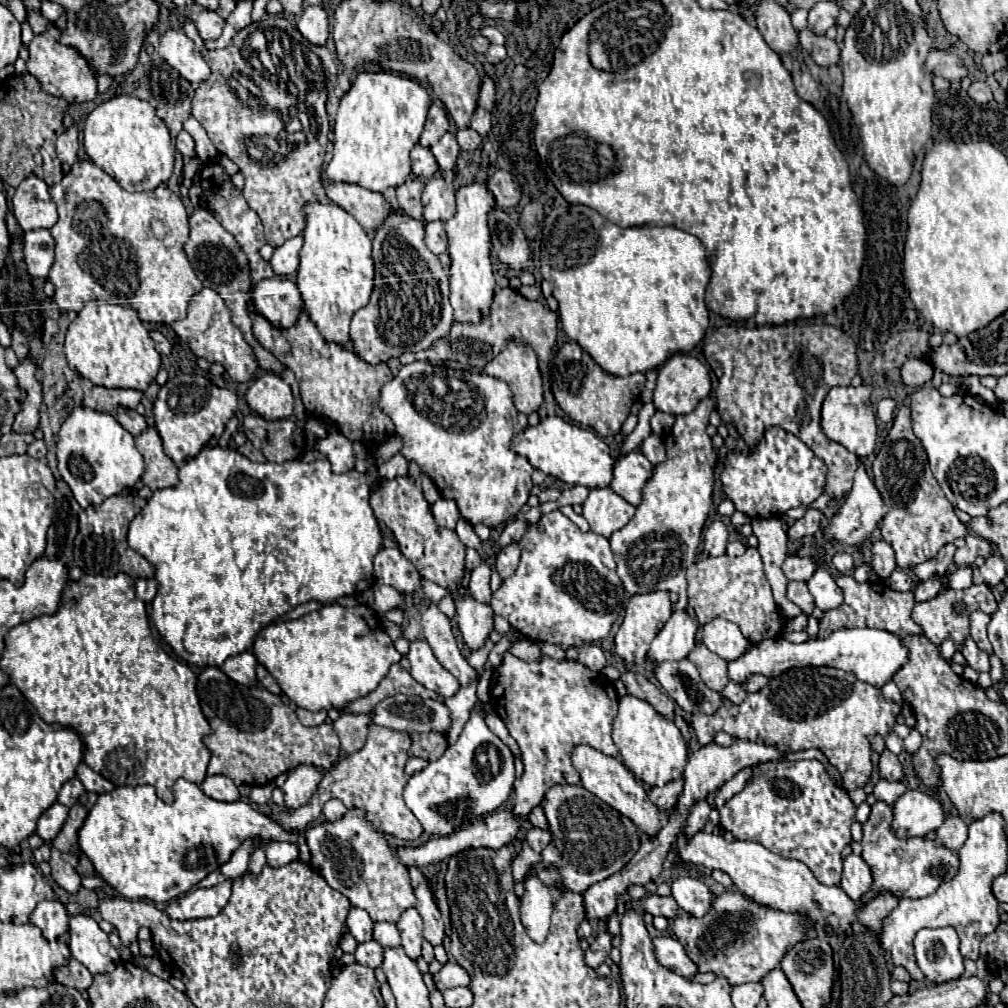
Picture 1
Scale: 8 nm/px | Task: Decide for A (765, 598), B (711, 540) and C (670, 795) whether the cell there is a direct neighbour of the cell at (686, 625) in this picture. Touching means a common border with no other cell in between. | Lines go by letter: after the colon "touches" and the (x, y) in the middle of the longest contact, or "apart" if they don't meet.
A: touches (694, 617)
B: apart
C: apart

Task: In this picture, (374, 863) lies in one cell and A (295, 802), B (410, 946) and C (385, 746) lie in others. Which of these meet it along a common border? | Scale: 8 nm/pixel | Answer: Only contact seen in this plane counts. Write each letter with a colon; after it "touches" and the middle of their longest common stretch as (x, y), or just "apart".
A: apart
B: touches (403, 912)
C: touches (366, 819)

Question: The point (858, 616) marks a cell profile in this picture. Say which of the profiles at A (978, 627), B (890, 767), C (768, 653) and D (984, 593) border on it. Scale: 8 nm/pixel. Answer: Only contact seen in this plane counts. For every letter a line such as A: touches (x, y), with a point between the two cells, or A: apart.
A: apart
B: apart
C: touches (861, 627)
D: touches (913, 619)

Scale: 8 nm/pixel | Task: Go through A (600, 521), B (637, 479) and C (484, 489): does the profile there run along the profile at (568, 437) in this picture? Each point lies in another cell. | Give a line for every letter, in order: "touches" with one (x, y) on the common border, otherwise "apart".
A: touches (600, 488)
B: touches (613, 472)
C: touches (520, 453)

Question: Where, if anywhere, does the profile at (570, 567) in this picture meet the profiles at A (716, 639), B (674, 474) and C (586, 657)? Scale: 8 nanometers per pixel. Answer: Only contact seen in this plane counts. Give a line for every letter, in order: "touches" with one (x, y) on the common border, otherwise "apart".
A: apart
B: touches (616, 568)
C: touches (589, 644)

